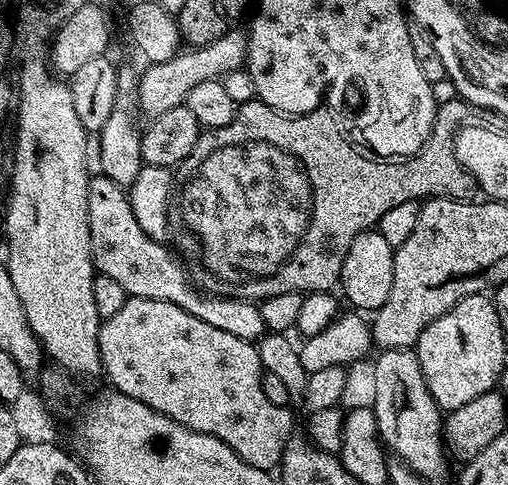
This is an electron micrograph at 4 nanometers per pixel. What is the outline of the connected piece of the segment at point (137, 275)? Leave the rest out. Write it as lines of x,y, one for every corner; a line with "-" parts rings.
103,174
94,175
89,182
88,230
91,231
94,269
118,280
129,296
171,302
211,326
250,342
259,340
265,334
267,329
256,303
237,297
202,296
189,281
186,265
180,257
171,248
169,250
159,244
161,242
158,239
146,234
139,226
131,210
128,191

